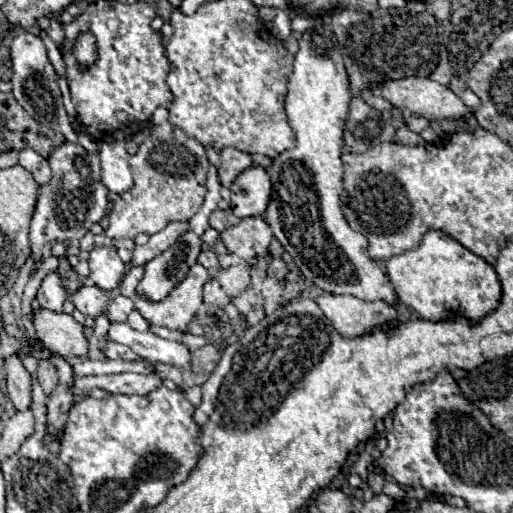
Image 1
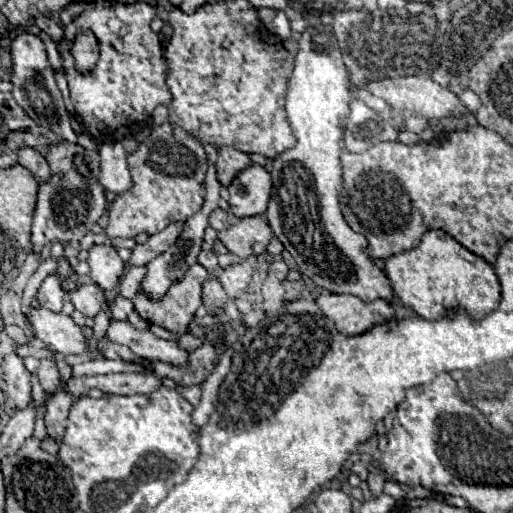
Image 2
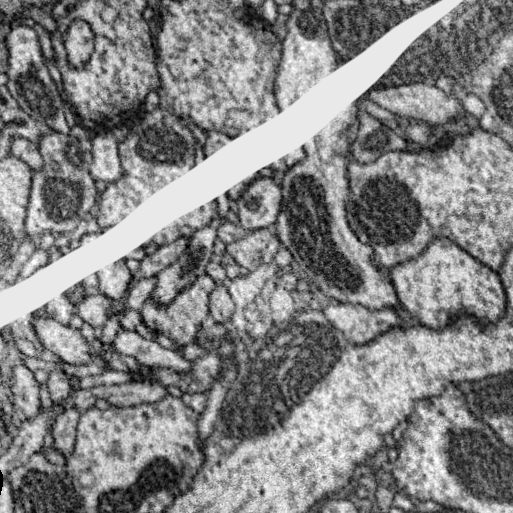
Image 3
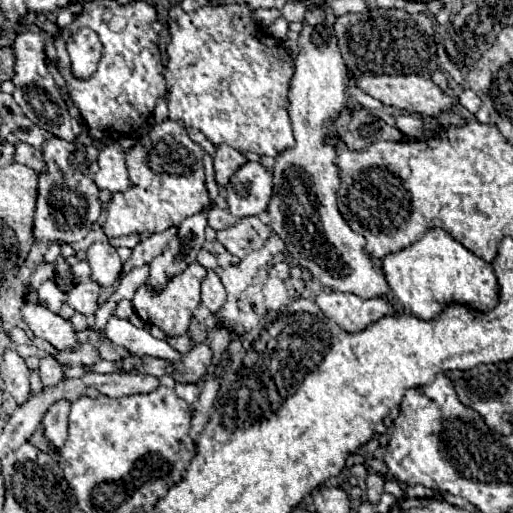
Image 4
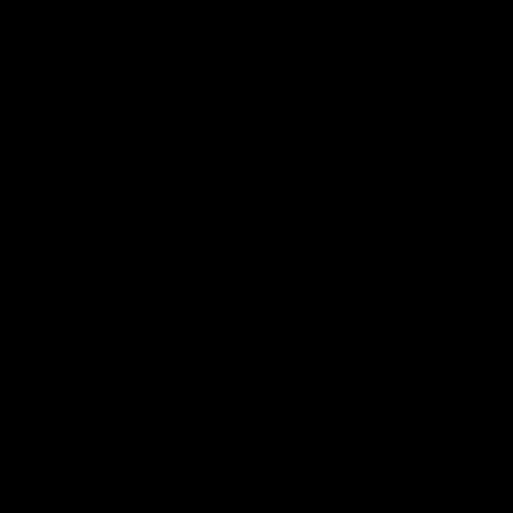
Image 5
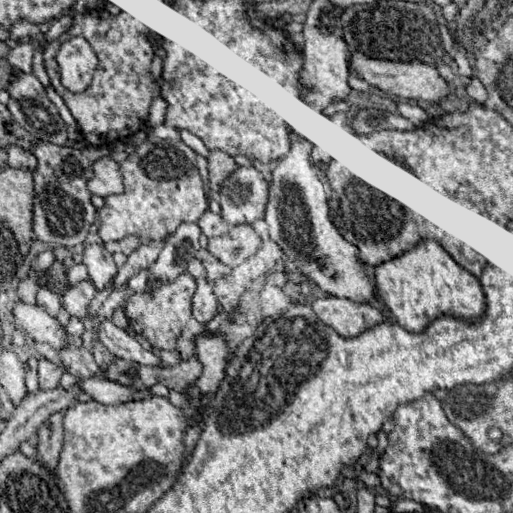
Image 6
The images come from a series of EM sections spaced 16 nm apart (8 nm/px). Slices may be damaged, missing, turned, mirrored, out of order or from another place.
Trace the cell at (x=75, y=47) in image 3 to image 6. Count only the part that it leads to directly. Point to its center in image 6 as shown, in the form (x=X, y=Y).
(x=77, y=62)

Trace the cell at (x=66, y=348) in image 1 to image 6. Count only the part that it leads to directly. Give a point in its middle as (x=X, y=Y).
(x=42, y=327)

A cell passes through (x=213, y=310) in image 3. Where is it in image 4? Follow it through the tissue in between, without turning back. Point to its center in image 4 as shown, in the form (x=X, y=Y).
(x=213, y=290)

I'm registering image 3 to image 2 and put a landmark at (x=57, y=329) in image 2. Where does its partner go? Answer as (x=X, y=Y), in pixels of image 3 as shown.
(x=66, y=341)

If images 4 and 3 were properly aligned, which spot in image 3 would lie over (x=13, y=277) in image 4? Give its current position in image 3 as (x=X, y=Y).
(x=5, y=266)

